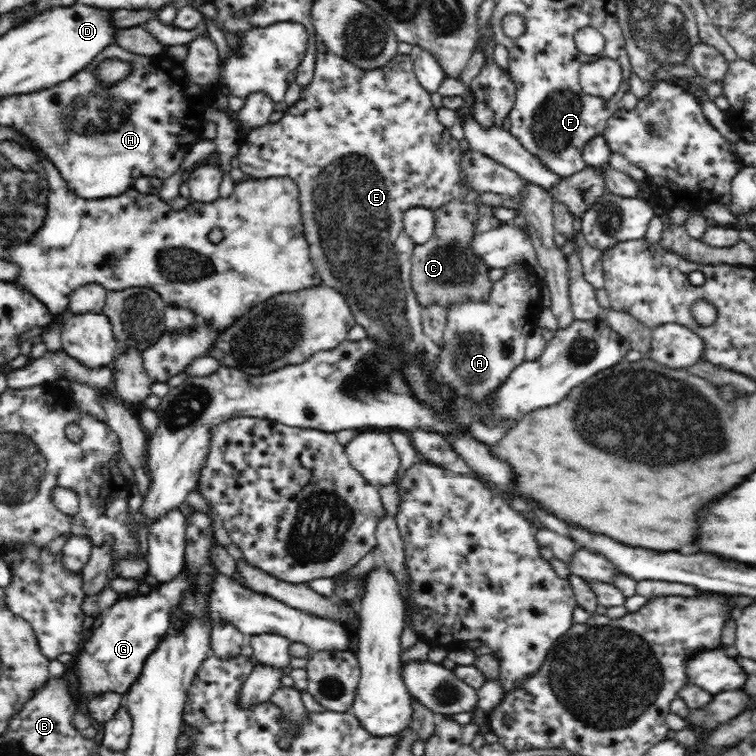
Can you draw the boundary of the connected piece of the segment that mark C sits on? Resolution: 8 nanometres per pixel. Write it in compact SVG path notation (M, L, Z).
M452 199L433 209L436 217L433 235L413 248L410 277L416 301L422 308L432 304L449 306L467 301L488 301L493 287L488 272L490 267L472 251L472 236L476 236L478 206Z

